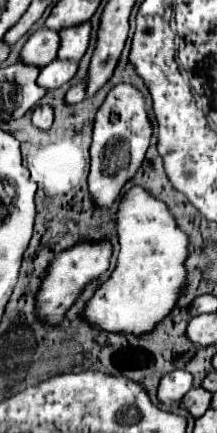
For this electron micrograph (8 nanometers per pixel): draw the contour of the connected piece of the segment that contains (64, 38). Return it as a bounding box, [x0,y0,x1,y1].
[57,22,91,60]

